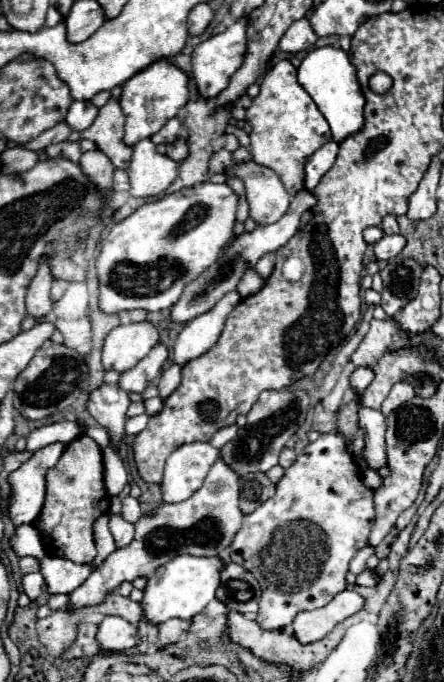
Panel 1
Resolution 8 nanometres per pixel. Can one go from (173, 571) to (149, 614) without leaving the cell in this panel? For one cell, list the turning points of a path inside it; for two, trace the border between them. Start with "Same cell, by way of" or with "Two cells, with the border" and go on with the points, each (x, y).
Same cell, by way of (166, 593)

